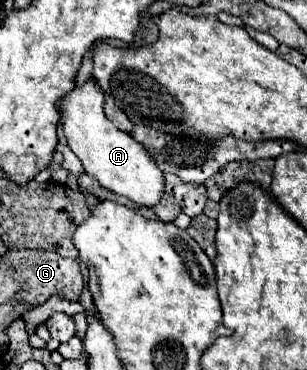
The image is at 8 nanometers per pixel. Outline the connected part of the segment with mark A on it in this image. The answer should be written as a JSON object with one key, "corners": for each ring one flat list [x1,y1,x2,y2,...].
{"corners":[[90,80,84,86,76,86,68,96,60,100,60,112,64,120,64,134,68,138,68,146,82,162,84,170,100,182,110,192,120,196,128,196,138,206,154,208,166,190,164,172,156,166,156,160,146,152,146,148,136,142,130,134,118,130,106,116,102,108,104,96,100,96,100,88]]}

